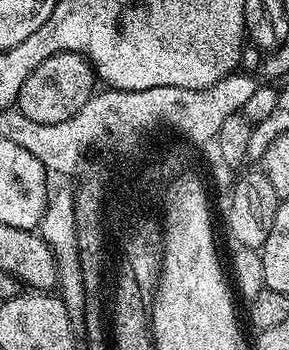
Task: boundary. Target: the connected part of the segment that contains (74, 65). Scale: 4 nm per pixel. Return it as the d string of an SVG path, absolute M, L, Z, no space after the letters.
M58 52L52 54L30 76L26 76L26 84L16 97L16 106L21 114L38 124L57 124L74 116L97 89L98 79L92 65L83 54L74 52Z

